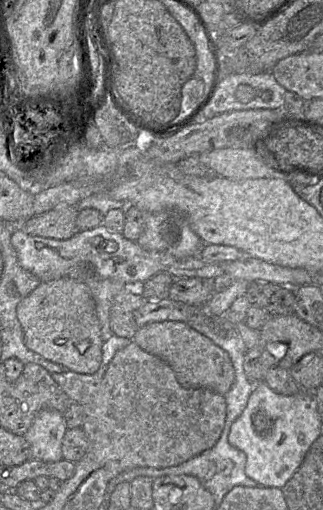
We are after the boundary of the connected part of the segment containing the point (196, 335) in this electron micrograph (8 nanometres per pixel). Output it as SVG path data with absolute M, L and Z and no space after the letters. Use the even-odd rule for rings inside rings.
M184 322L149 323L140 327L132 340L169 364L185 388L206 388L224 396L234 383L235 370L228 353Z

